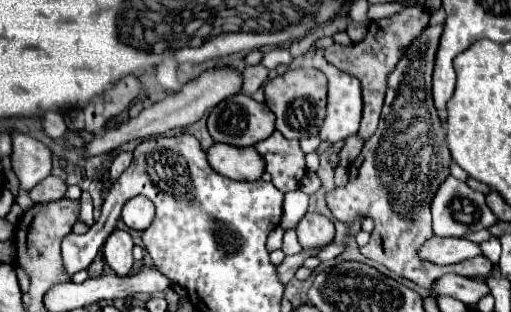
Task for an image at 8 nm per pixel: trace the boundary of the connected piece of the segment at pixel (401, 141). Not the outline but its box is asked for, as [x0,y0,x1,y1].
[326,26,492,288]

